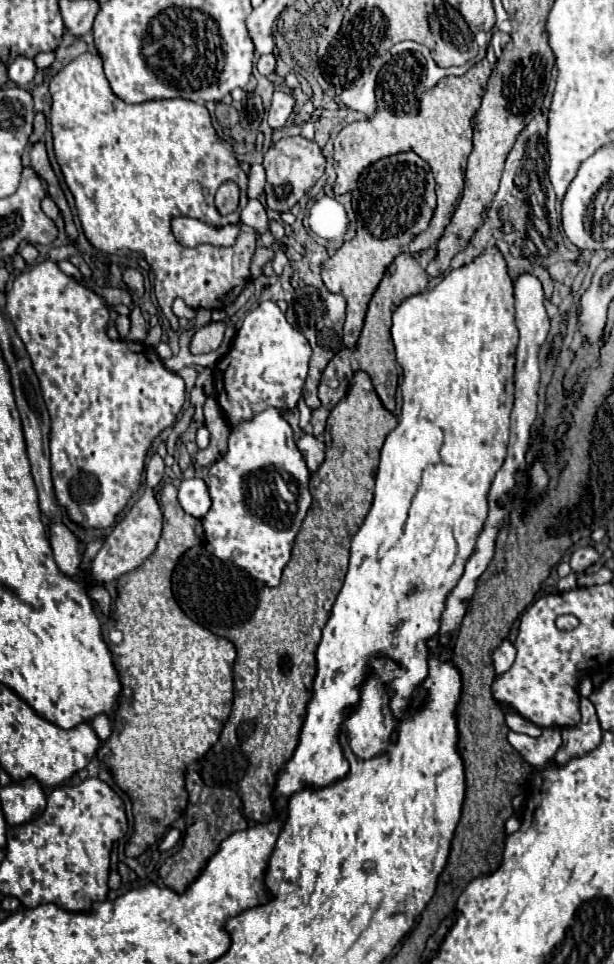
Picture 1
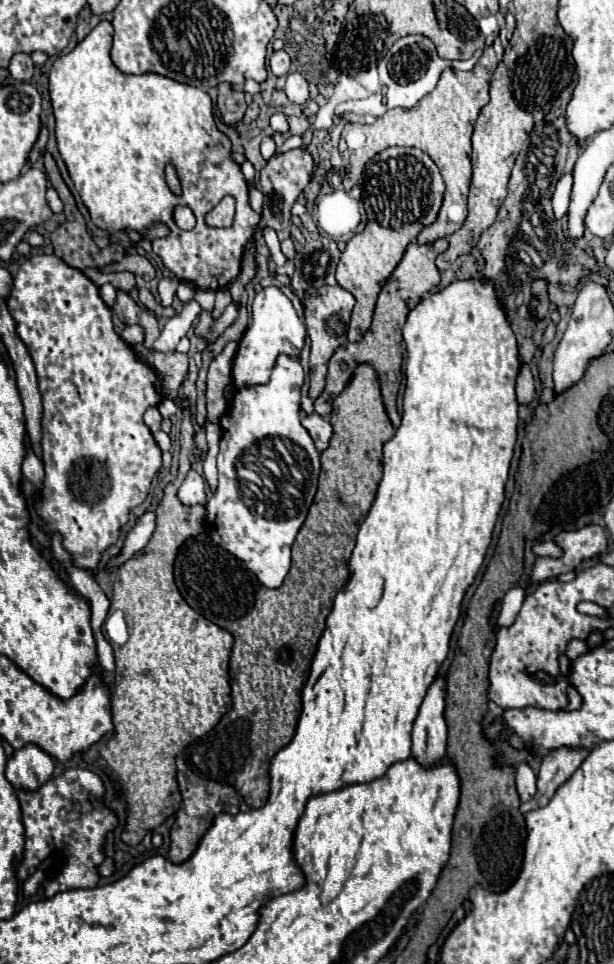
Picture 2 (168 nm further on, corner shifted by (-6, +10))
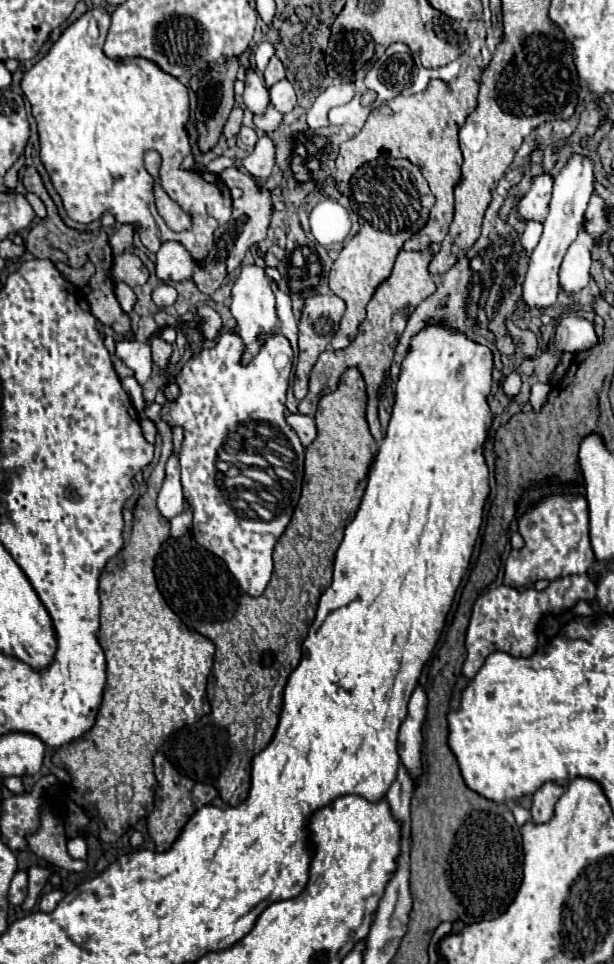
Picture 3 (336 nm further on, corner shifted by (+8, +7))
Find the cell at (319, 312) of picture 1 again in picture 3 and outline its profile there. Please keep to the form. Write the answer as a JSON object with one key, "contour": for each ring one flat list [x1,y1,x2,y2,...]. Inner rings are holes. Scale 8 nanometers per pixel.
{"contour":[[317,294,305,300,301,320,299,320,299,356,297,356,297,366,295,366,295,382,293,382,293,392,297,400,303,400,307,390,309,390,309,374,323,350,329,348,331,338,335,336,341,316,345,312,345,302,335,296,335,294]]}

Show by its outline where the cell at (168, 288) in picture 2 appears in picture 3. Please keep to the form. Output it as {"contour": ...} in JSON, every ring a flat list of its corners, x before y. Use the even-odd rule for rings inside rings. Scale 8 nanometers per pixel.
{"contour":[[165,242,157,254,157,278,163,282,179,282,193,276,195,262,179,242]]}

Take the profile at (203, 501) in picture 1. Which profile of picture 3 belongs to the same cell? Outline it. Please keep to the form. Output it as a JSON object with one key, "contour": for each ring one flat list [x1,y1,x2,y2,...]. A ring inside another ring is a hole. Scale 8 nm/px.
{"contour":[[173,454,167,462,167,476,159,490,157,508,167,520,181,514,185,508,185,496,183,496,183,486,181,486,181,478,179,478,179,456,177,454]]}

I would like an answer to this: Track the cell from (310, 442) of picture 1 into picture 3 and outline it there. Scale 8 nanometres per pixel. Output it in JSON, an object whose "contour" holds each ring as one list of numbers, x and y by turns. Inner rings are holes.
{"contour":[[287,414,287,422,297,432,297,436,301,438,301,444,305,448,315,440,317,428,315,428,315,420,311,416,305,416,305,414]]}

